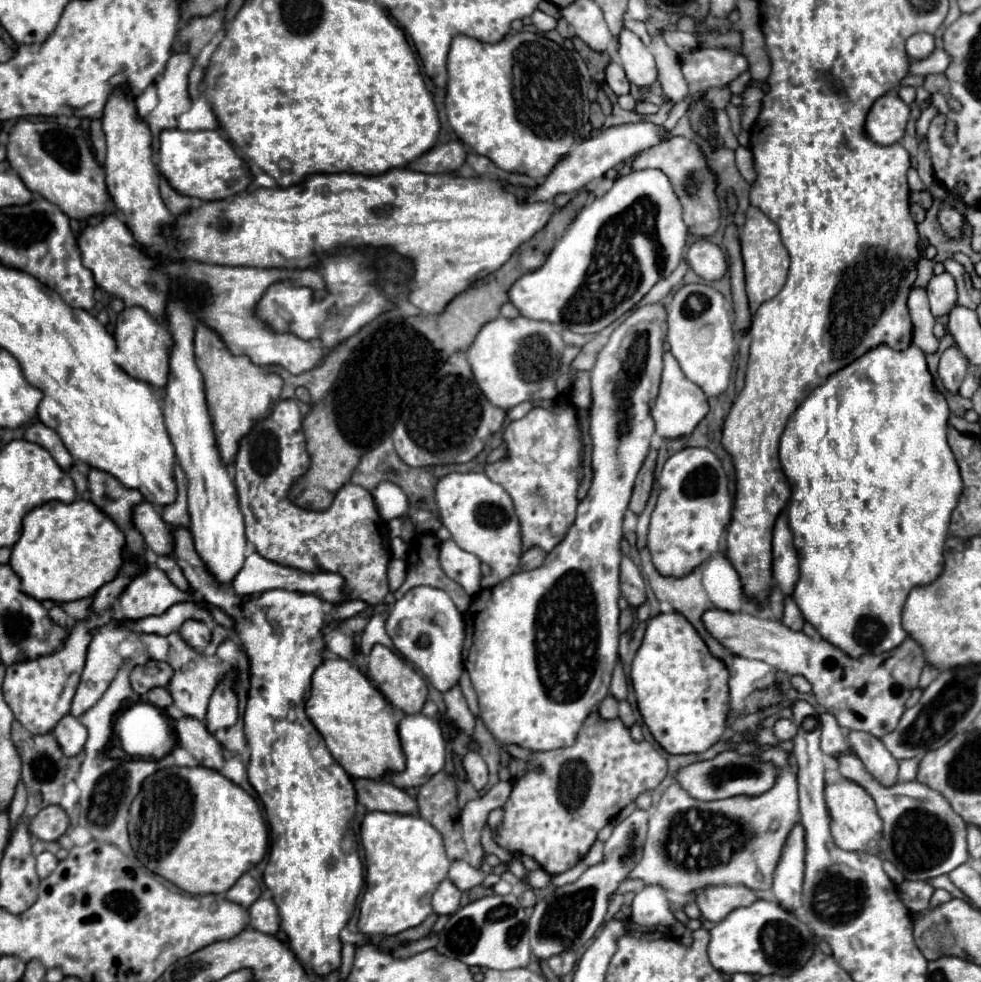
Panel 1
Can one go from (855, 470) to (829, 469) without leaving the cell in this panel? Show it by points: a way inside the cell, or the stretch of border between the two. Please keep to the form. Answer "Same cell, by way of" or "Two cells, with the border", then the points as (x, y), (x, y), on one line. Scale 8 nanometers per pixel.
Same cell, by way of (843, 468), (833, 467)

